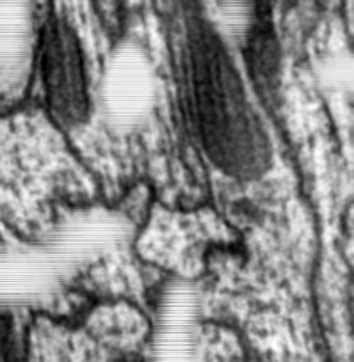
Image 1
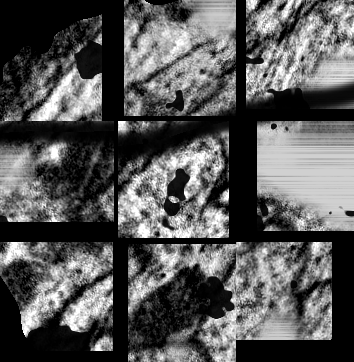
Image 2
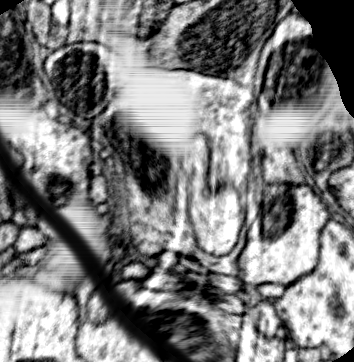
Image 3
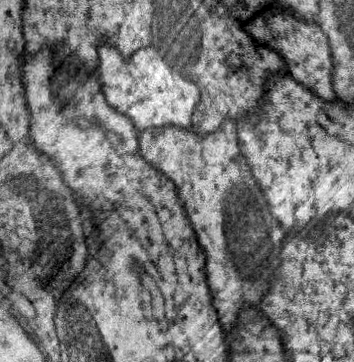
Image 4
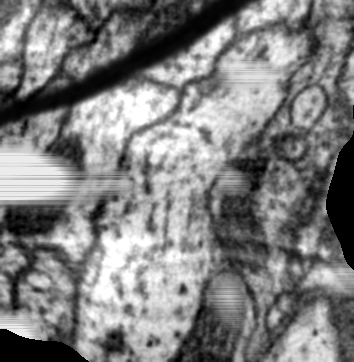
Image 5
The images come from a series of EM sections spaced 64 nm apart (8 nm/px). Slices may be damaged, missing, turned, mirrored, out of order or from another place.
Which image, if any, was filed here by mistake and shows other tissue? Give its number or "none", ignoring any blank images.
3

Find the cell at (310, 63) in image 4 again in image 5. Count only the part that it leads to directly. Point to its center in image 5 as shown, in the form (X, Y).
(51, 35)

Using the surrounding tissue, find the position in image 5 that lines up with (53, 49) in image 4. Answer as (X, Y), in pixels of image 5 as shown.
(272, 35)

